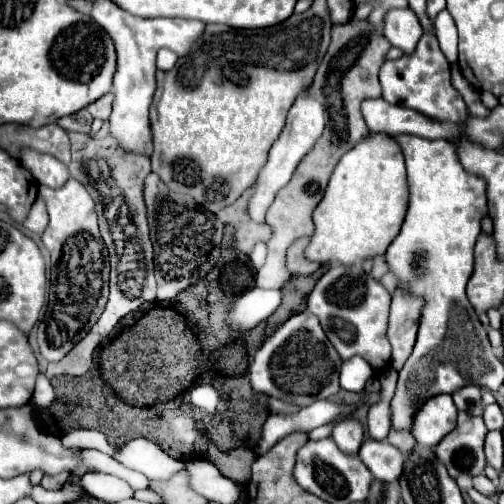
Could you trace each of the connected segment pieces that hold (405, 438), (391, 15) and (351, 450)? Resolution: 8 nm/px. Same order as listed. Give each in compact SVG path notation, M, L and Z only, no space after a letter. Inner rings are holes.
M390 430L388 442L394 444L402 454L410 454L410 452L414 450L414 444L416 444L416 440L412 438L412 434L408 434L408 432L398 432L398 430Z
M392 8L386 12L384 36L392 46L402 48L404 54L410 54L416 48L422 34L424 30L412 8Z
M354 418L350 420L342 420L334 426L332 430L332 438L338 444L338 448L350 456L358 456L358 450L364 442L364 430L362 424Z

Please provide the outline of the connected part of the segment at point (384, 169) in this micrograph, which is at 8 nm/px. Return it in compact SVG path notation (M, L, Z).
M370 132L334 168L326 194L312 216L316 230L306 248L306 258L320 264L340 262L350 266L384 254L402 228L406 208L408 184L402 148L394 136Z

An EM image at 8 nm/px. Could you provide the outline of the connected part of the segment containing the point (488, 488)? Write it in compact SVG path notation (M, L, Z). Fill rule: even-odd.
M474 476L474 488L476 488L480 494L488 496L488 498L492 498L492 496L496 494L494 482L490 482L486 476Z

